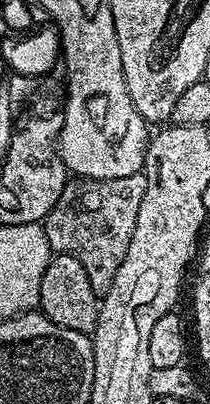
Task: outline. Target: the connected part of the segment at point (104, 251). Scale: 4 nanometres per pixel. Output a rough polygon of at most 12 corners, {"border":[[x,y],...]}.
{"border":[[146,177],[64,186],[45,218],[51,249],[109,290]]}

